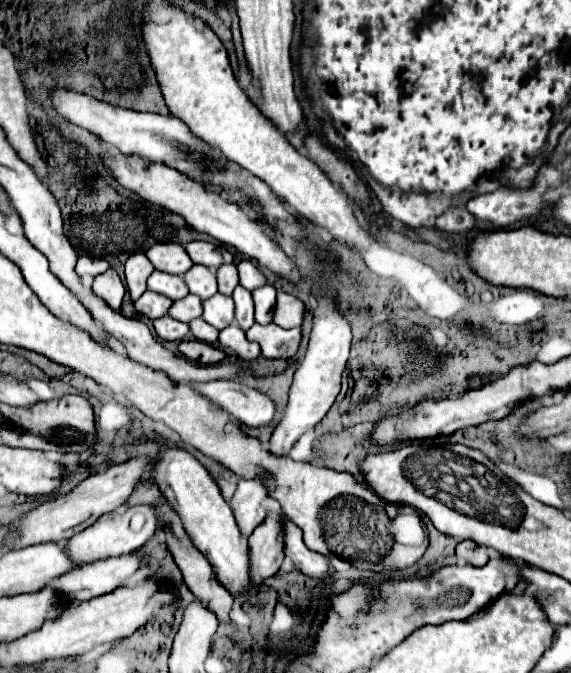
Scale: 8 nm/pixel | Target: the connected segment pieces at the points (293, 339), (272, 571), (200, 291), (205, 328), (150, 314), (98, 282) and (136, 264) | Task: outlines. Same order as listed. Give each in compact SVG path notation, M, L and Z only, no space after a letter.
M253 324L247 330L247 338L261 346L261 354L265 358L293 358L299 342L301 342L301 328L285 330L277 324Z
M271 512L249 536L251 580L255 584L261 584L265 578L277 574L283 562L283 544L285 534L281 532L281 516Z
M191 266L187 272L185 272L185 284L189 288L191 294L199 296L201 300L207 300L211 298L213 294L217 294L217 280L215 280L215 274L207 268L207 266Z
M195 318L193 322L189 322L191 326L191 334L201 340L201 342L209 342L209 344L215 344L217 342L217 336L219 336L219 330L213 328L211 324L207 324L203 318Z
M147 290L137 302L135 302L135 310L149 318L149 320L157 320L159 316L165 316L167 310L171 308L171 300L167 296L161 296L161 294L155 294L151 290Z
M109 268L107 272L95 276L91 290L97 298L105 300L105 304L109 304L109 308L119 310L123 294L125 294L125 286L121 284L121 278L113 268Z
M143 252L133 254L125 262L125 280L127 280L127 290L129 290L133 302L147 290L145 282L153 270L155 270L153 264L147 260L147 256Z

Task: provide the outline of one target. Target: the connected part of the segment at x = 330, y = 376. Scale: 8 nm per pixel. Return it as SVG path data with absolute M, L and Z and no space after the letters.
M321 296L319 308L315 310L315 318L313 318L313 332L311 332L307 354L303 362L297 366L295 380L289 392L289 404L283 420L279 422L279 426L275 428L269 440L269 452L273 452L275 456L289 454L295 442L309 428L315 428L317 422L325 418L325 414L329 412L341 390L341 372L345 370L345 362L349 358L349 346L351 346L351 328L343 318L343 314L339 312L339 304L327 296Z

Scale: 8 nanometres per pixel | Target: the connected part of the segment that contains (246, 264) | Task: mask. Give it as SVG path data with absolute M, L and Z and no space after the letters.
M241 260L237 264L237 270L239 270L239 284L247 290L255 290L267 282L265 276L261 274L261 270L251 260Z

